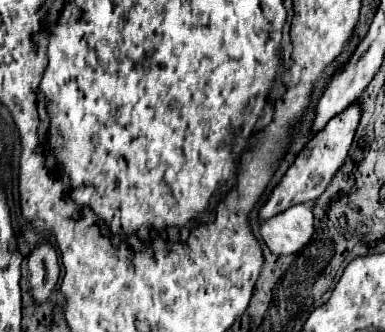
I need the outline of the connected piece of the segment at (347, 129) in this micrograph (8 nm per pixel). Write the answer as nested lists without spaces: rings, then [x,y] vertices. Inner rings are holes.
[[[352,104],[348,106],[342,114],[334,116],[324,130],[320,130],[306,146],[304,150],[298,154],[298,158],[294,160],[294,164],[288,168],[288,172],[282,176],[282,180],[276,184],[276,188],[270,192],[268,200],[264,202],[264,206],[260,208],[258,212],[258,220],[260,222],[266,222],[268,218],[288,210],[290,206],[296,206],[296,204],[302,204],[302,202],[310,202],[310,200],[316,200],[324,190],[326,186],[330,184],[332,176],[336,174],[336,170],[344,164],[346,156],[348,156],[348,150],[350,150],[350,144],[354,140],[354,134],[356,134],[356,128],[358,128],[358,122],[360,122],[360,106],[358,104]]]

